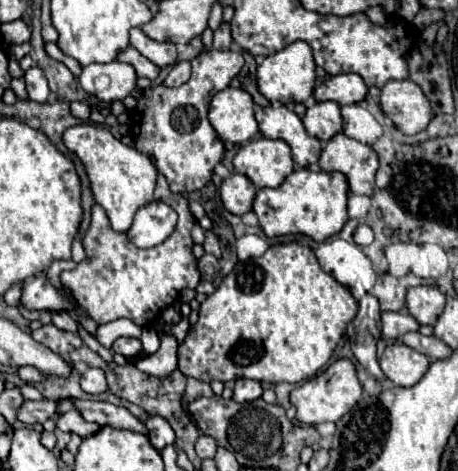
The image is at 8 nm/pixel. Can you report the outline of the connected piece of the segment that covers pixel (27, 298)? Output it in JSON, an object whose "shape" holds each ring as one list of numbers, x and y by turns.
{"shape":[[43,274,35,276,35,280,25,284,23,296,21,296,21,304,27,310,49,310,49,312,67,310,67,308,73,306,73,302,63,300,61,292,55,290,51,286,51,282,47,280,47,276,43,276]]}

